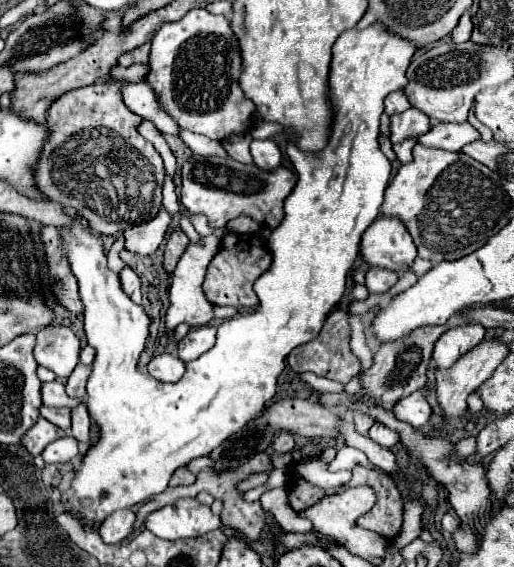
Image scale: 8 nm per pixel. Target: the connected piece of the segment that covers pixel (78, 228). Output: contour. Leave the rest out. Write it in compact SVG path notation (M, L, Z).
M379 22L363 30L345 30L337 38L333 44L329 74L329 96L335 108L331 138L327 148L319 154L299 152L293 142L287 146L287 154L299 180L293 192L285 198L285 218L267 240L273 262L253 286L261 302L253 314L235 316L219 324L215 346L201 354L197 360L189 362L185 376L177 384L161 384L149 374L139 372L140 353L149 336L149 318L141 306L133 304L127 294L123 294L119 276L107 268L103 238L91 234L91 230L85 230L83 220L75 220L75 224L61 230L63 250L69 256L75 278L79 280L81 302L85 306L83 318L87 344L95 348L95 360L91 366L93 370L87 382L87 408L91 420L99 428L99 438L89 444L79 468L73 470L69 488L61 494L65 514L87 526L85 520L89 520L89 524L103 522L115 510L131 508L139 502L155 498L169 486L169 480L177 468L187 466L195 458L209 456L229 436L235 436L251 420L263 414L267 402L275 396L275 382L285 368L287 354L293 348L317 338L325 318L343 298L347 272L359 256L361 236L379 214L383 192L391 174L391 162L379 150L379 116L383 114L383 98L389 92L403 90L407 84L405 70L415 52L417 46L413 42L389 32L387 26Z

